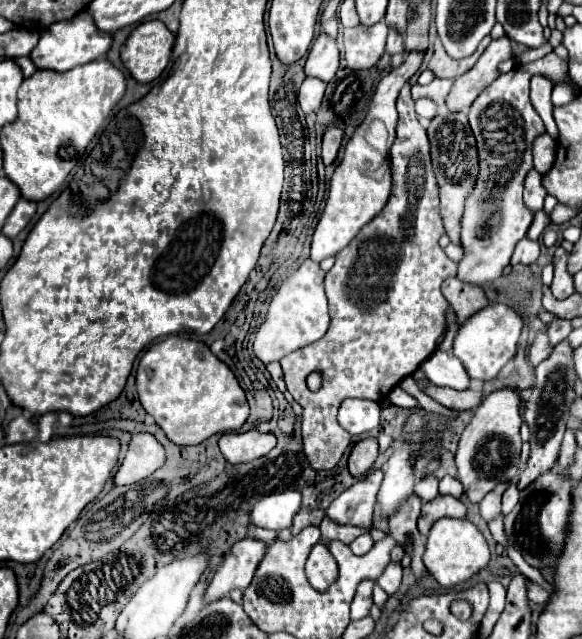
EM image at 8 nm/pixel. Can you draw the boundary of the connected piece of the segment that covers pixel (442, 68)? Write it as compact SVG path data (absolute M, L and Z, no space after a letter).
M437 39L437 43L435 43L435 55L431 57L431 61L429 61L427 67L429 67L429 71L435 73L435 77L447 77L447 79L459 77L459 75L463 75L465 71L469 71L469 69L477 63L477 59L481 57L481 53L485 51L487 45L489 45L489 39L485 39L485 41L477 47L477 51L475 51L471 57L461 59L461 61L455 61L455 59L451 59L449 55L437 55L437 53L443 51L443 45L441 45L439 39Z

